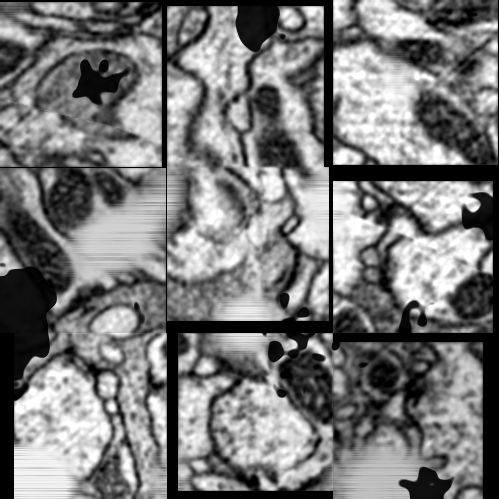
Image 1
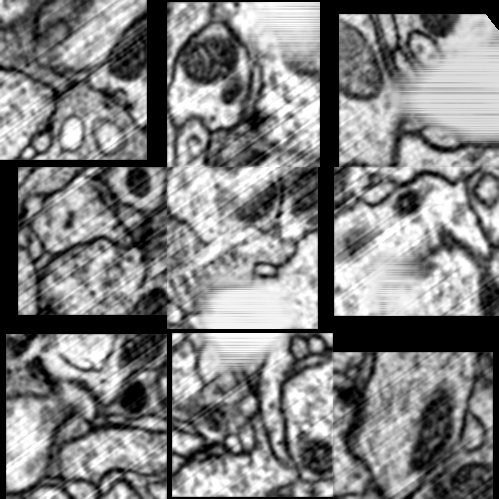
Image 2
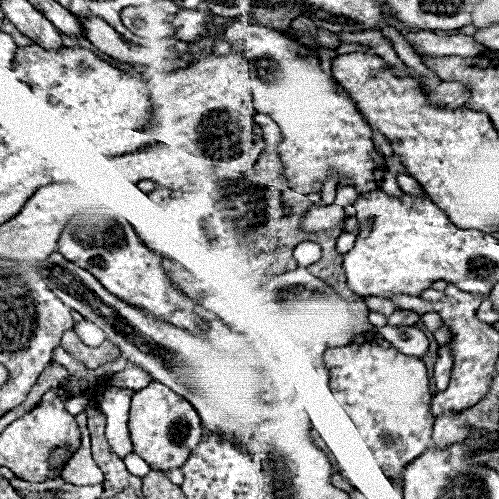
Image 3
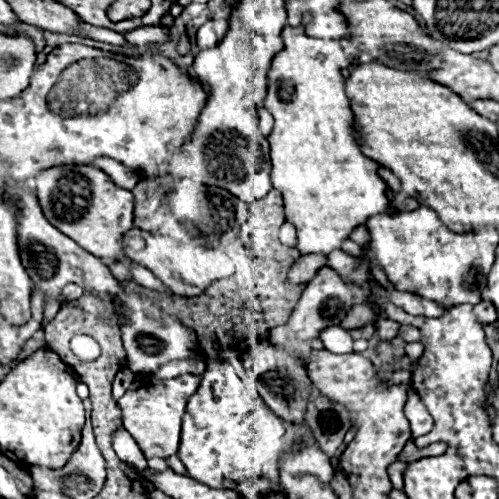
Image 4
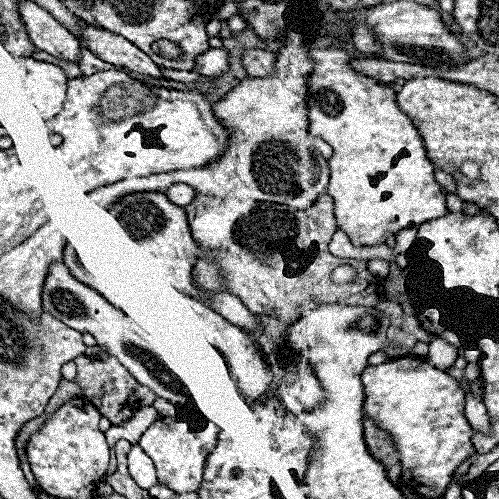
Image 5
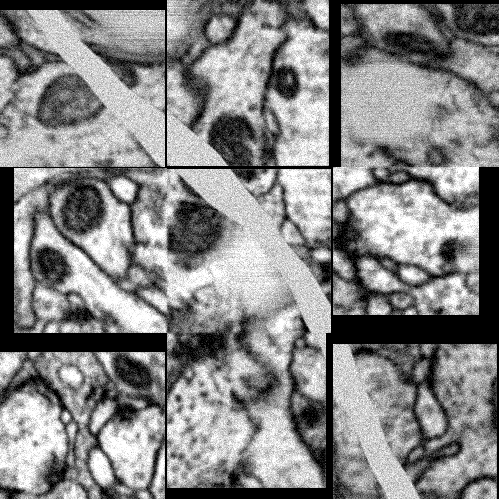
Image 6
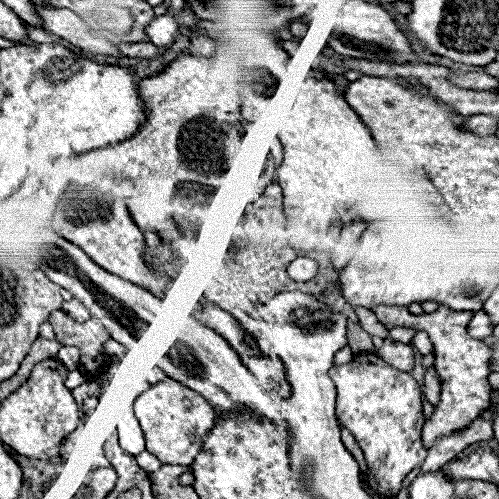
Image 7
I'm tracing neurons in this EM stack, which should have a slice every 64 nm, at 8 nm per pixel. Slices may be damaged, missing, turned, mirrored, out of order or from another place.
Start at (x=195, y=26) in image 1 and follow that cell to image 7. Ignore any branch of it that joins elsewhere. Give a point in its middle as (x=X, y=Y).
(x=203, y=44)

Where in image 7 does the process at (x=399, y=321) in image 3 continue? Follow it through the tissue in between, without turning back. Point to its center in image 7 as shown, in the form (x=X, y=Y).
(x=406, y=336)

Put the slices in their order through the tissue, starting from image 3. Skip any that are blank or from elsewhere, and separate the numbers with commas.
3, 7, 5, 6, 4, 2, 1

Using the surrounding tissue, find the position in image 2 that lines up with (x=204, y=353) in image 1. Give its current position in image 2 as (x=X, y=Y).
(x=140, y=211)

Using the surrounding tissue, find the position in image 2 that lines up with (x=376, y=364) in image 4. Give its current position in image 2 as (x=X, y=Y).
(x=203, y=409)

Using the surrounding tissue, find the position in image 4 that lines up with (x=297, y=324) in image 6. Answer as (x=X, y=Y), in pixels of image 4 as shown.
(x=310, y=314)

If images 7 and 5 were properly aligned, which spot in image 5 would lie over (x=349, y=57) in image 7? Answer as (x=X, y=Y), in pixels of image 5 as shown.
(x=396, y=63)

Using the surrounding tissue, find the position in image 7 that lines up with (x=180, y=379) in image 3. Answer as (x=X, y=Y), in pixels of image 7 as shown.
(x=190, y=373)

